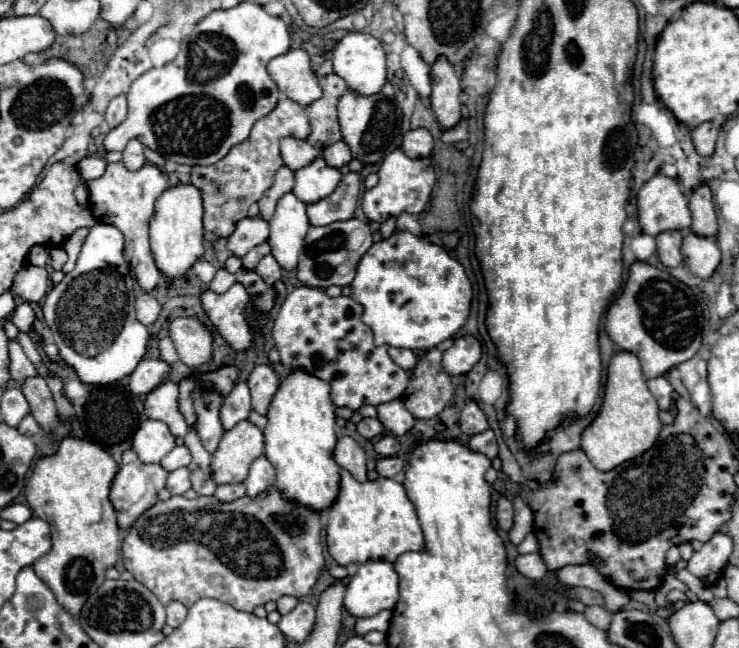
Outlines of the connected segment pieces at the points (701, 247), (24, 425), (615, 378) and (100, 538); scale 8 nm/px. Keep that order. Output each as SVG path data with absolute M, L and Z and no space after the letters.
M689 233L683 239L681 253L685 259L685 267L689 267L693 275L701 279L709 279L721 263L721 251L713 237L699 237L695 233Z
M27 415L21 423L19 423L19 427L17 427L21 433L25 433L25 435L37 435L39 431L41 431L41 427L37 425L37 421L31 417L31 415Z
M619 351L609 363L605 399L597 419L583 433L581 449L597 469L611 471L613 467L629 459L637 459L637 455L649 451L649 447L653 447L653 443L657 441L661 427L659 407L655 397L647 389L647 379L641 371L639 359L633 353Z
M67 437L55 455L37 461L25 487L29 507L49 523L53 535L53 549L33 565L33 571L73 617L79 617L89 593L97 591L105 581L105 571L119 559L121 529L109 499L115 475L117 463L103 447Z

